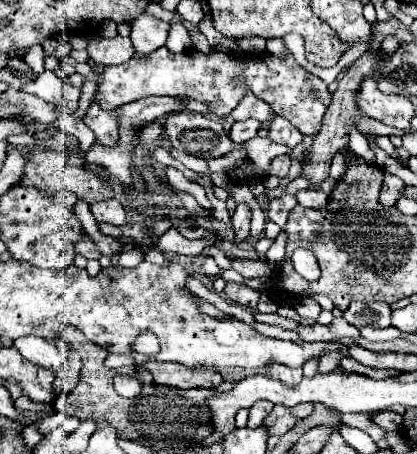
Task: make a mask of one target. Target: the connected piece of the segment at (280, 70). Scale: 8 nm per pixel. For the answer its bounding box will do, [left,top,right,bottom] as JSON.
[94,47,332,135]

